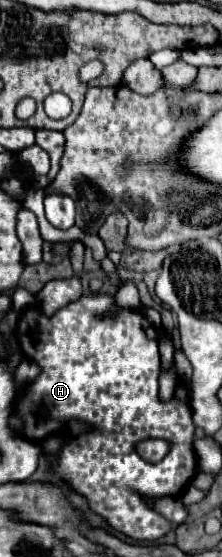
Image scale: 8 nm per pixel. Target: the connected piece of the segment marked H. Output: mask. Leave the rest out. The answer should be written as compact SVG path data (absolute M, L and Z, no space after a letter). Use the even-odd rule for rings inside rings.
M88 295L88 297L80 297L76 303L70 303L70 305L62 307L62 309L56 311L52 317L44 317L42 311L40 311L38 307L36 307L36 309L28 309L26 313L20 315L20 323L18 323L18 329L16 329L16 339L18 339L18 343L20 343L22 353L24 353L28 359L36 361L36 363L42 367L42 373L24 389L24 395L22 395L22 397L18 399L18 403L16 403L16 415L24 421L22 435L24 435L26 439L32 439L32 441L42 441L42 439L46 439L46 437L50 437L50 435L60 435L62 431L66 431L68 419L80 419L80 421L90 423L90 425L94 427L90 433L80 435L80 437L74 437L70 443L66 443L66 445L62 447L62 451L58 453L58 469L54 469L54 473L56 473L58 477L66 479L80 495L84 495L84 497L88 499L90 507L92 507L98 515L102 515L116 531L120 531L120 533L124 533L124 535L128 535L128 537L132 537L132 539L136 539L136 541L140 541L140 539L142 539L142 541L148 541L148 539L158 539L158 537L166 535L166 533L172 529L172 525L170 525L162 515L154 513L154 511L146 505L144 497L178 495L178 493L190 483L190 479L192 479L194 473L196 473L196 465L198 465L198 463L196 463L196 457L194 457L194 451L192 451L194 423L192 423L192 415L190 415L190 407L188 407L188 405L180 403L178 399L172 399L172 401L168 401L168 403L162 403L159 399L160 355L158 330L152 327L152 324L144 317L142 311L118 311L118 315L116 315L114 319L100 319L100 315L106 313L106 311L110 311L112 307L114 307L114 299L112 299L112 297L108 297L108 295ZM150 431L178 431L178 433L154 433L154 437L166 439L166 441L172 443L172 449L170 449L170 453L166 455L166 459L162 459L160 463L154 463L154 465L152 465L152 463L146 463L146 461L136 453L136 449L134 449L134 443L152 437Z

